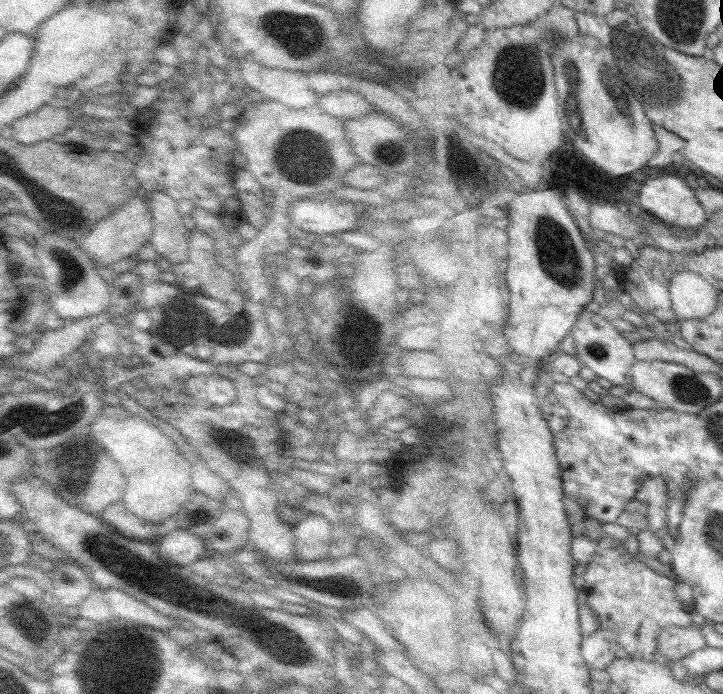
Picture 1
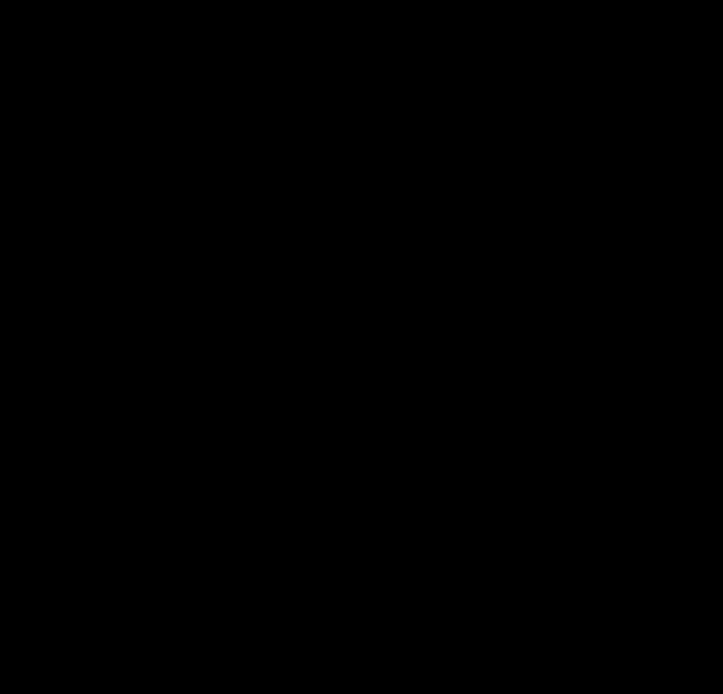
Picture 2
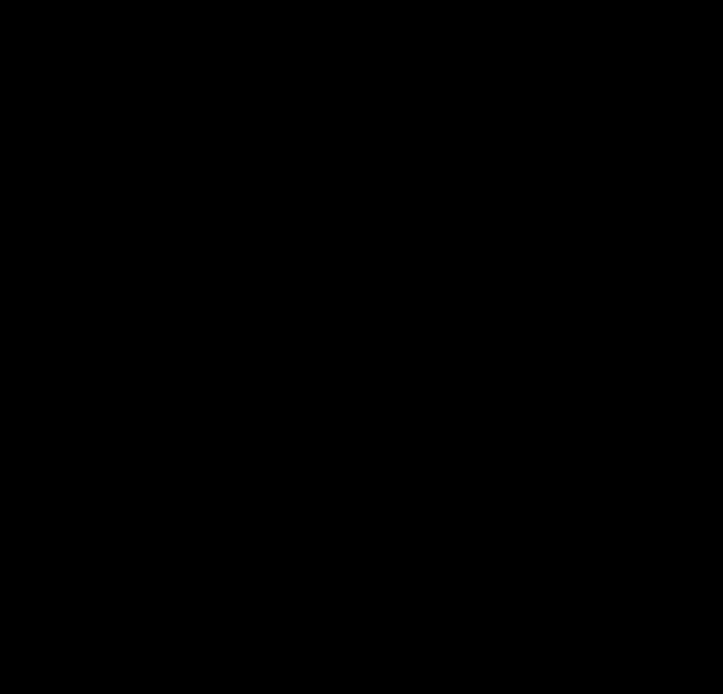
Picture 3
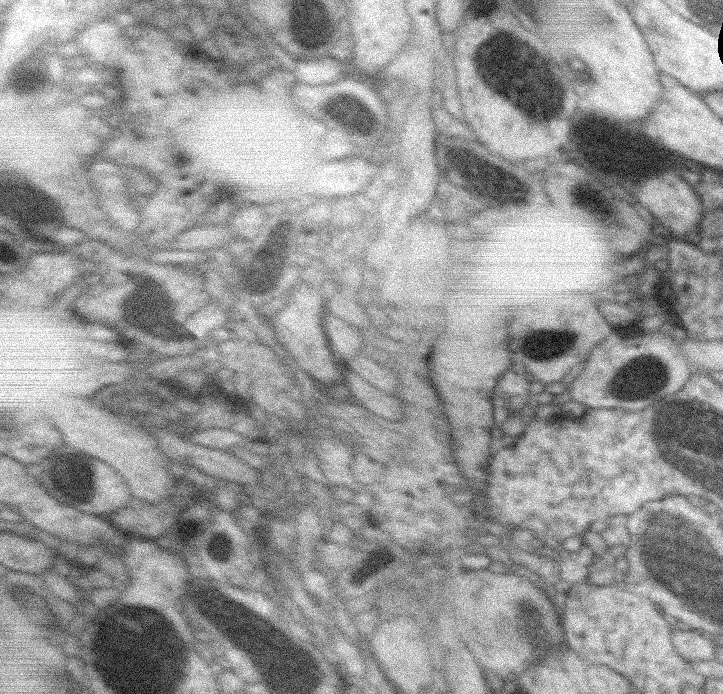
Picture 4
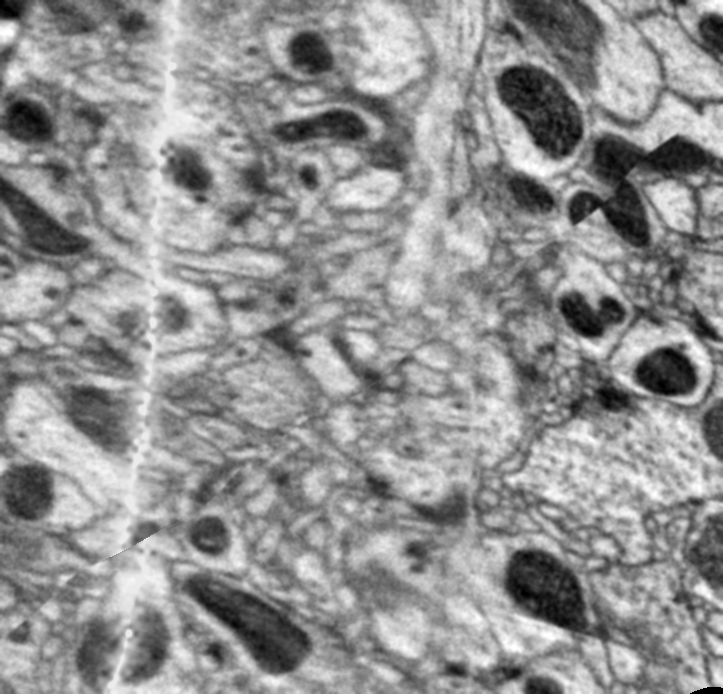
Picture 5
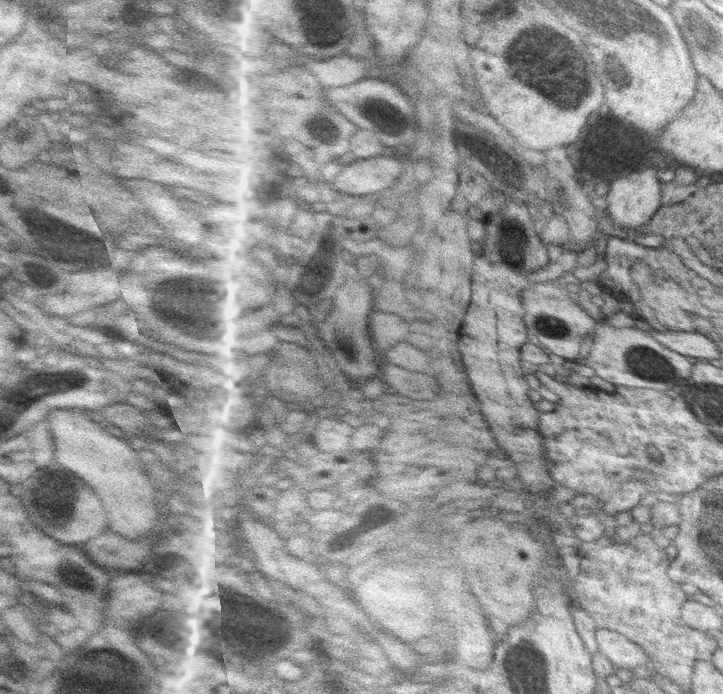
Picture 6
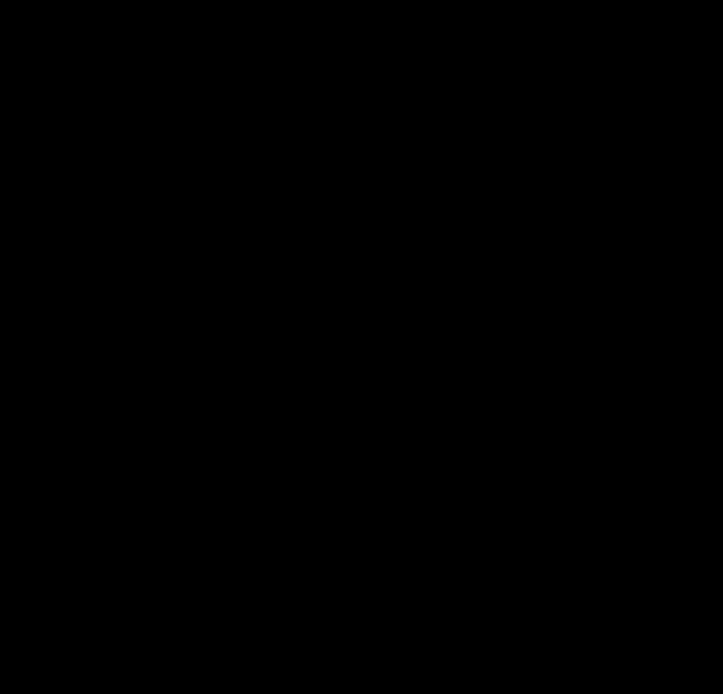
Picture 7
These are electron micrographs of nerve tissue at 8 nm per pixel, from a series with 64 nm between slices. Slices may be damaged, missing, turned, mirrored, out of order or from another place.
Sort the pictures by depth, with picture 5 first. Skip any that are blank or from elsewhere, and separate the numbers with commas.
5, 4, 6, 1

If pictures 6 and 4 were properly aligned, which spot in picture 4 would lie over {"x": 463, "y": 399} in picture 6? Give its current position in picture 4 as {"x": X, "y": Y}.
{"x": 429, "y": 429}

